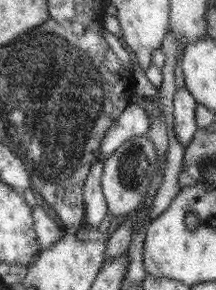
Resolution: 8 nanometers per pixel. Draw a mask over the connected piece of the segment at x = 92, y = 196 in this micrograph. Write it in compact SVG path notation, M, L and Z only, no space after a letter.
M98 159L92 165L83 190L83 200L86 204L85 222L92 227L99 227L102 220L109 214L106 197L102 190L102 170L104 161Z

